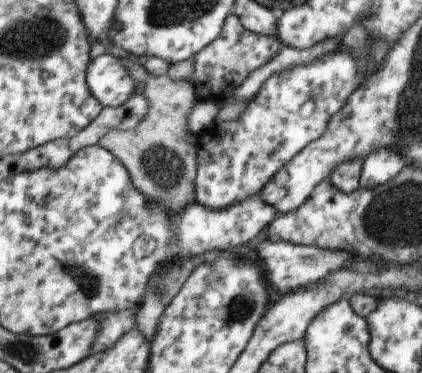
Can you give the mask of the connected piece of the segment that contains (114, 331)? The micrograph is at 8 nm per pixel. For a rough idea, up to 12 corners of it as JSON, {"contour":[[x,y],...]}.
{"contour":[[136,309],[92,316],[101,321],[92,354],[136,326]]}

